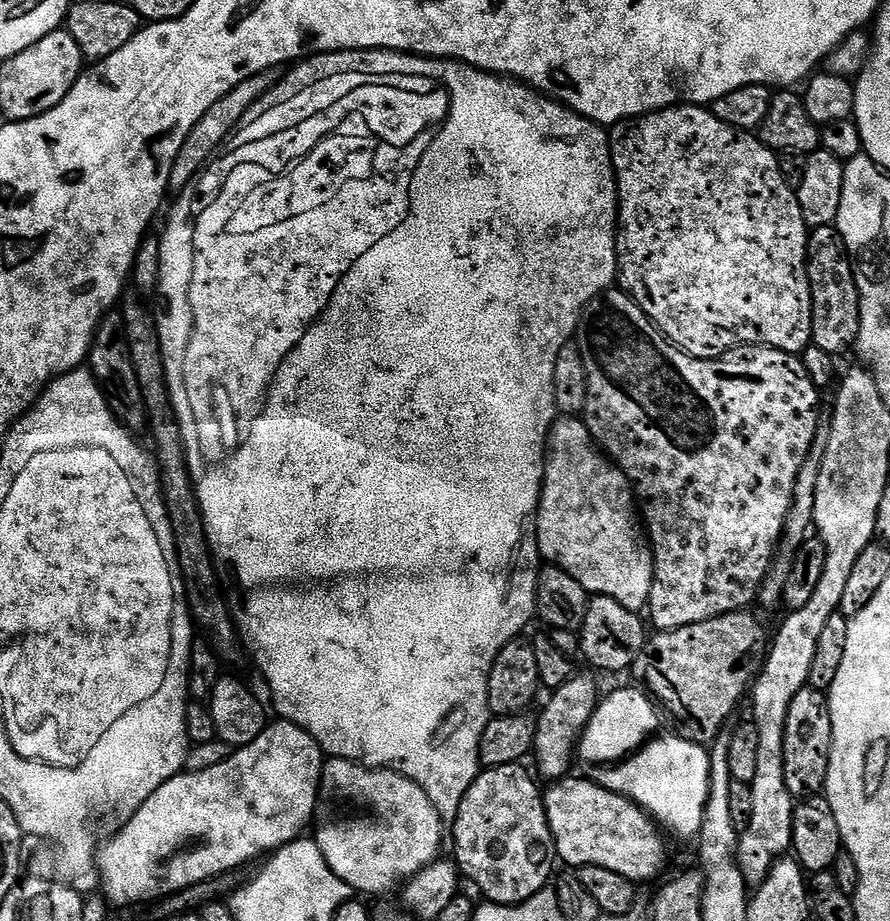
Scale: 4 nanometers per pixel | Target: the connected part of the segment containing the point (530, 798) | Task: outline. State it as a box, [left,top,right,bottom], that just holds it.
[451,763,554,904]

